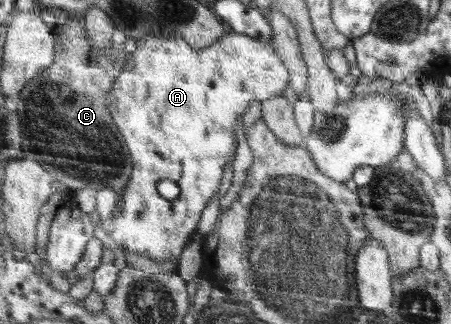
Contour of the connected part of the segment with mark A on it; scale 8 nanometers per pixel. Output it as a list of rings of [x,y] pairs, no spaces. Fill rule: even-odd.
[[[231,31],[224,35],[217,43],[212,43],[209,47],[201,49],[193,48],[185,39],[179,36],[170,36],[167,39],[163,37],[147,37],[139,39],[136,42],[136,50],[129,55],[126,60],[126,65],[123,67],[121,74],[118,76],[112,89],[109,91],[109,110],[113,114],[115,125],[119,129],[123,141],[127,144],[130,154],[134,158],[133,177],[127,183],[122,195],[118,195],[113,187],[105,187],[96,191],[96,209],[100,217],[100,226],[105,229],[106,233],[121,246],[124,250],[133,251],[139,255],[151,258],[156,262],[171,261],[178,259],[185,247],[185,243],[192,235],[196,234],[198,223],[201,219],[201,214],[209,199],[214,196],[221,184],[224,166],[233,163],[235,160],[235,151],[237,142],[235,141],[235,124],[237,117],[243,117],[249,104],[255,100],[262,102],[263,100],[272,99],[283,93],[289,85],[289,75],[287,67],[283,59],[277,54],[270,43],[265,43],[261,40],[253,39],[253,37],[245,34],[235,33]],[[162,179],[171,179],[180,187],[179,196],[173,201],[165,199],[157,192],[157,183]]]

